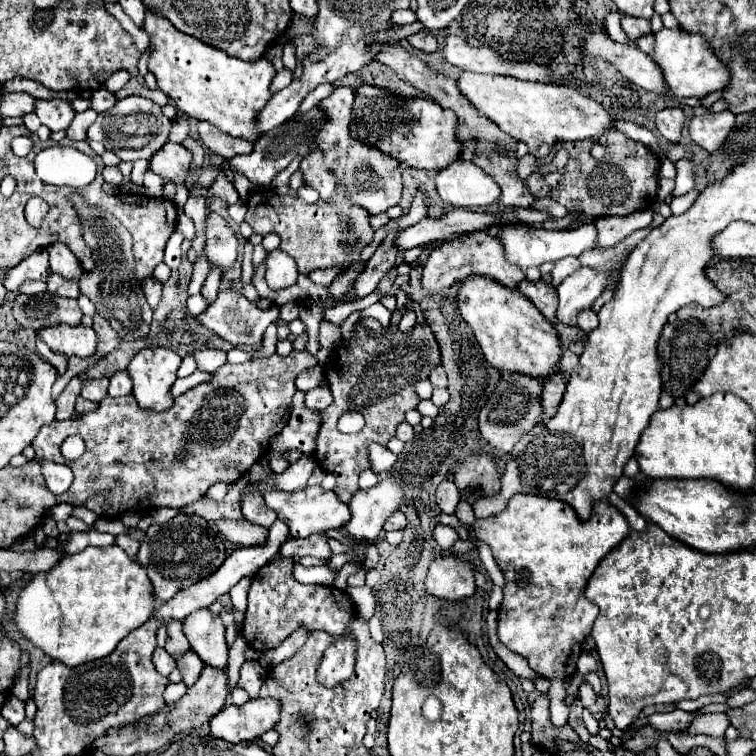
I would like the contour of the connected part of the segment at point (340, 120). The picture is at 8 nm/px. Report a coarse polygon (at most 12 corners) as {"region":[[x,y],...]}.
{"region":[[336,87],[318,107],[318,151],[304,183],[328,201],[336,179],[370,215],[398,205],[400,163],[350,137],[354,91]]}

